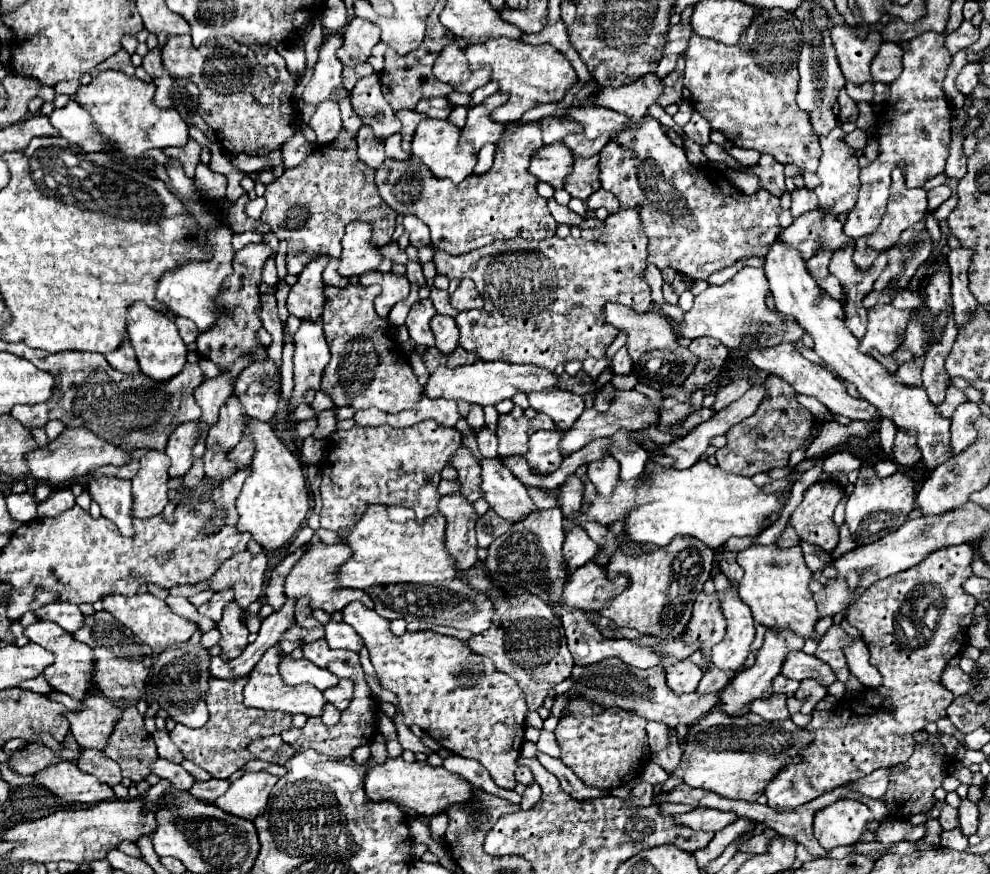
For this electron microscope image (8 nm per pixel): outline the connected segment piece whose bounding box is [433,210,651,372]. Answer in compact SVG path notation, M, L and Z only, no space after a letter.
M619 210L607 216L607 232L599 242L585 242L583 238L543 238L543 240L503 240L487 244L481 250L451 256L435 250L433 262L439 274L449 278L471 278L481 292L485 306L481 310L467 310L457 314L457 326L461 330L461 346L467 352L477 354L479 360L505 360L511 364L533 364L555 372L557 366L567 362L583 362L587 358L603 358L615 336L615 326L605 324L603 304L619 300L619 296L631 296L631 306L637 312L651 308L651 290L641 280L641 272L647 262L647 236L643 236L641 220L635 210Z

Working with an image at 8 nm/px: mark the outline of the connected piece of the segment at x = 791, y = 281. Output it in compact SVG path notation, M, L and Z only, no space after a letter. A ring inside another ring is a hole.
M777 238L765 256L763 270L769 280L777 310L781 314L793 316L795 322L813 338L815 354L819 354L839 378L855 384L861 398L873 404L881 418L889 418L899 430L917 436L917 446L921 450L923 464L929 472L933 472L939 464L947 462L953 456L949 444L951 420L939 416L937 406L929 402L923 388L903 386L901 380L895 374L889 374L875 358L859 352L859 340L845 326L845 312L841 302L835 302L829 294L819 288L819 284L805 270L805 260L799 256L799 252L795 252L795 248L783 244L783 240ZM817 298L821 298L819 306L815 306Z

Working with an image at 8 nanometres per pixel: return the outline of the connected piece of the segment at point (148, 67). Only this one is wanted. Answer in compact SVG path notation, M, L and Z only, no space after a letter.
M155 48L155 50L149 50L149 54L143 58L143 64L145 72L149 72L153 78L167 78L167 72L163 70L161 66L161 50Z

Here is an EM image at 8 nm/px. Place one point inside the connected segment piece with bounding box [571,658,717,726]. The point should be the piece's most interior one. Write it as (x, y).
(611, 682)

